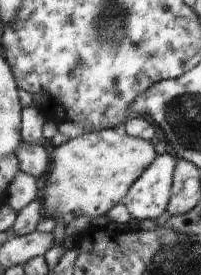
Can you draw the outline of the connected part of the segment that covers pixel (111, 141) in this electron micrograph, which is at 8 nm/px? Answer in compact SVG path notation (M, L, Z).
M113 129L91 130L59 146L51 146L51 170L41 180L42 196L38 198L42 202L43 218L61 216L68 225L73 218L79 216L89 216L92 219L103 216L110 208L125 201L130 186L142 176L158 156L153 147L151 141Z

